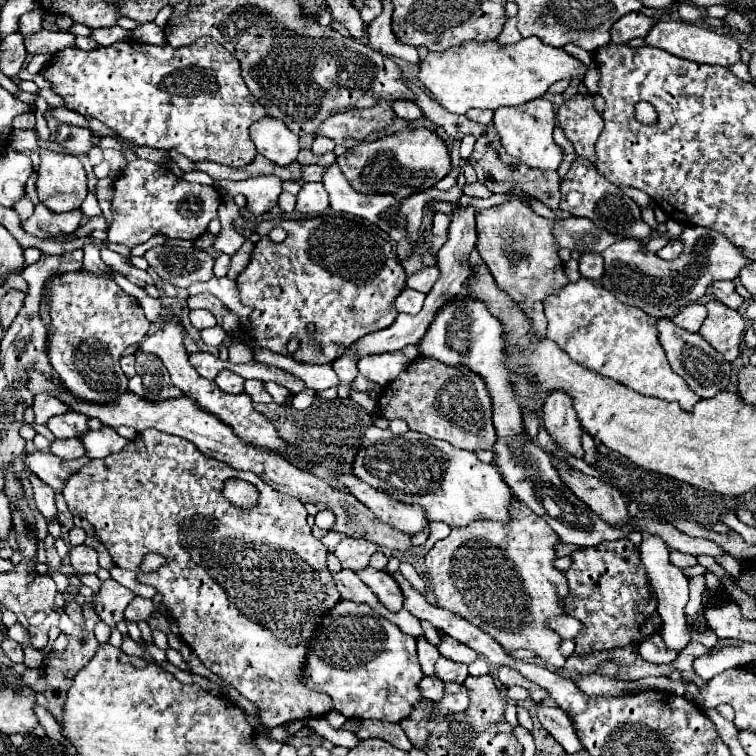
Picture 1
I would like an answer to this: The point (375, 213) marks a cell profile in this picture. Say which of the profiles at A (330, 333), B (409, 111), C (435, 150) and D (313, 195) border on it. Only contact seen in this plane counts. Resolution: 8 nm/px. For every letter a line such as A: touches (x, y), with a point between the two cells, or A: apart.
A: touches (365, 219)
B: apart
C: touches (362, 192)
D: touches (327, 195)

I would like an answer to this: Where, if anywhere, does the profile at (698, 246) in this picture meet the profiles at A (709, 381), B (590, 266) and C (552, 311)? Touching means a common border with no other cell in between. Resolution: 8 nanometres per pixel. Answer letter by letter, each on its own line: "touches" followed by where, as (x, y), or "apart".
A: touches (663, 317)
B: touches (604, 267)
C: touches (624, 302)

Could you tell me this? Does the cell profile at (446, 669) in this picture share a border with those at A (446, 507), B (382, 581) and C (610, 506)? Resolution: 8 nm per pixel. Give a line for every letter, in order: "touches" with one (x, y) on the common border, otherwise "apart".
A: apart
B: apart
C: apart

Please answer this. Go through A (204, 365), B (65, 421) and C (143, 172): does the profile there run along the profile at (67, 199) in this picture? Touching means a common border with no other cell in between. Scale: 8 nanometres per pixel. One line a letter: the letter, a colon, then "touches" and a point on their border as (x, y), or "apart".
A: apart
B: apart
C: apart

